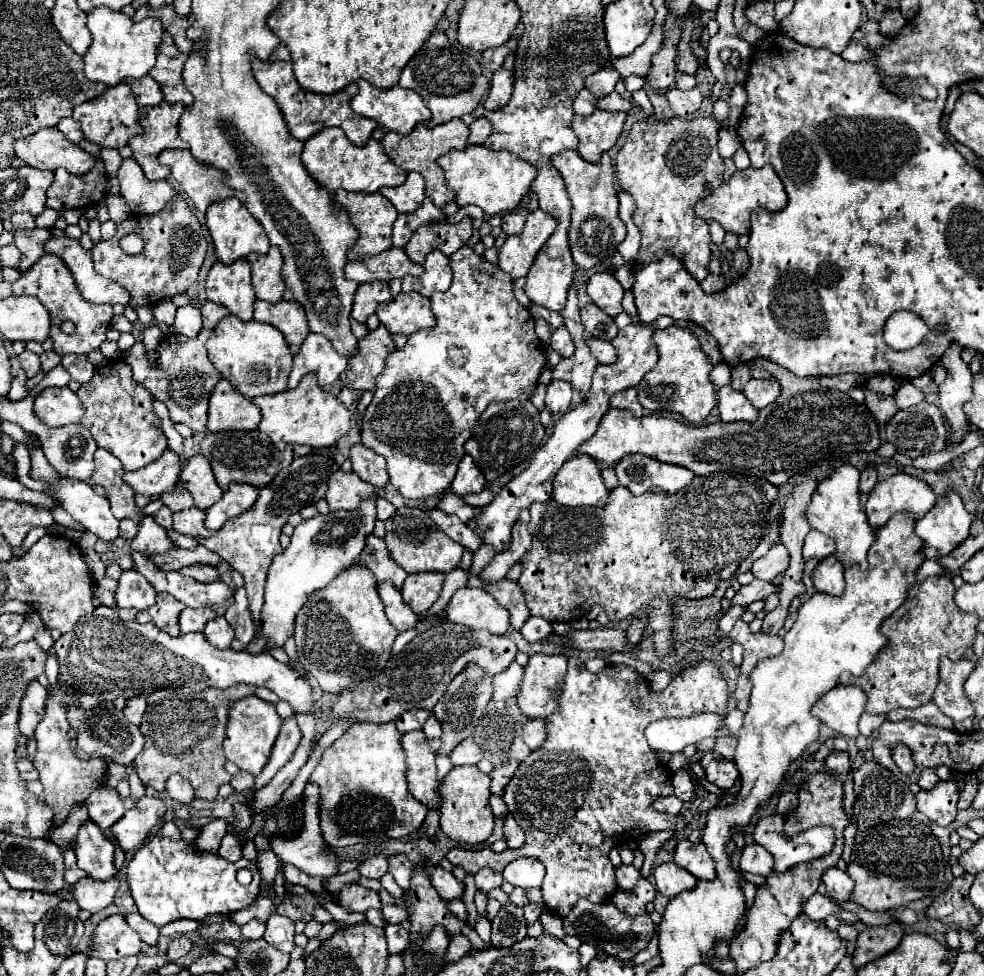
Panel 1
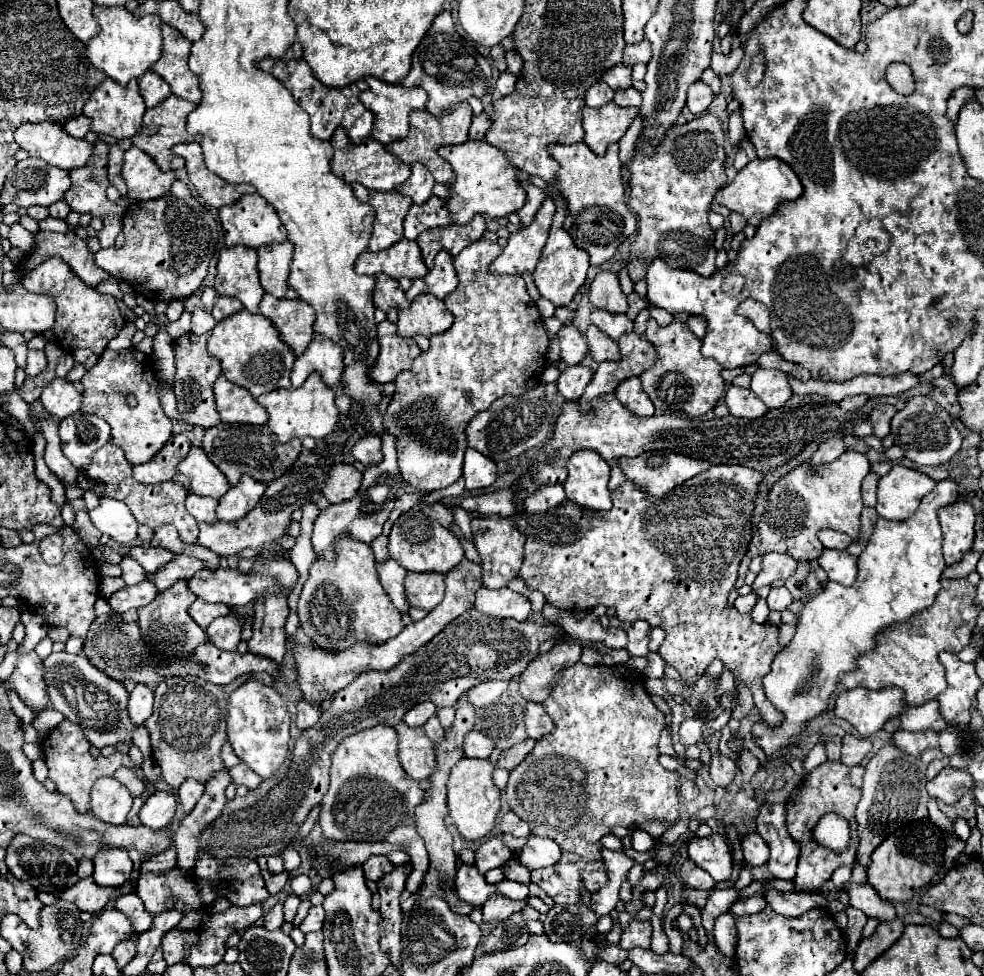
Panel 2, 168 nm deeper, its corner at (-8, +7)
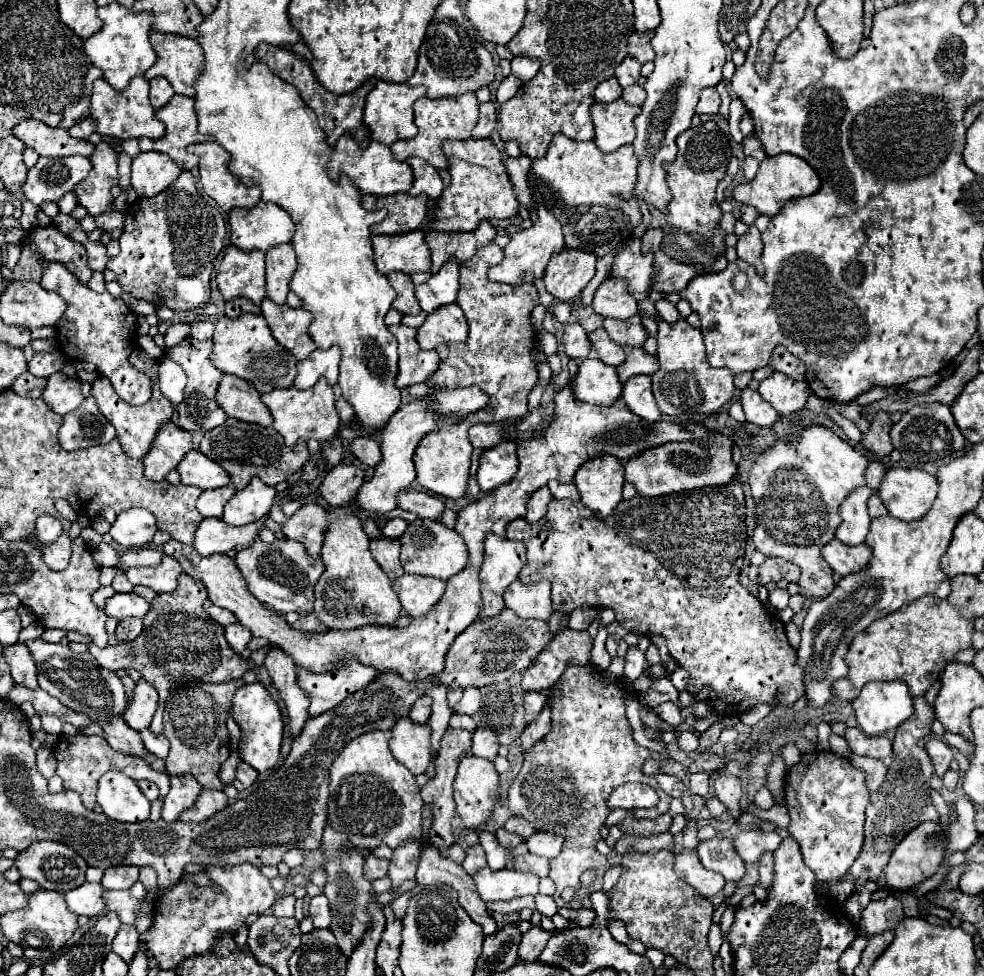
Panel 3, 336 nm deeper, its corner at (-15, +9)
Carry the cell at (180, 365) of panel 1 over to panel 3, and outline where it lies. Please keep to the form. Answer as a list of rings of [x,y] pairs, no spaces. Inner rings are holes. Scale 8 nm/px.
[[[184,338],[178,346],[170,348],[166,354],[168,358],[172,358],[176,364],[180,364],[188,376],[188,384],[186,384],[186,394],[182,404],[178,404],[178,424],[180,428],[194,432],[194,430],[212,430],[220,424],[226,422],[226,412],[216,404],[216,388],[222,380],[222,372],[214,368],[214,364],[210,362],[210,352],[212,352],[212,340],[200,342],[200,340],[192,340],[192,338]]]

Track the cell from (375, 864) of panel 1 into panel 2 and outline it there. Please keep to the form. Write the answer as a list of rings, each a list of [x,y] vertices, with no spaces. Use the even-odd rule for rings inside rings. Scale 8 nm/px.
[[[373,856],[369,858],[365,864],[363,864],[363,870],[365,870],[365,878],[367,880],[381,880],[387,872],[393,870],[393,864],[387,860],[387,856]]]

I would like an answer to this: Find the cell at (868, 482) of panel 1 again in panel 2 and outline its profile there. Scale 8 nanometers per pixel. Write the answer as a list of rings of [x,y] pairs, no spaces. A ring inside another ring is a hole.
[[[869,472],[869,474],[865,476],[865,480],[863,480],[863,486],[861,486],[863,502],[865,502],[865,506],[869,506],[869,508],[875,508],[875,504],[877,504],[877,500],[875,500],[877,480],[879,480],[879,476],[877,476],[877,474],[873,474],[873,472]]]

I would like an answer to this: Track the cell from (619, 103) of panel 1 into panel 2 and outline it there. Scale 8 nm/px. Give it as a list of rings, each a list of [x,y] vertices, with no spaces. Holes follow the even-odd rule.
[[[635,88],[617,90],[613,102],[615,102],[617,106],[641,106],[641,92],[637,92]]]

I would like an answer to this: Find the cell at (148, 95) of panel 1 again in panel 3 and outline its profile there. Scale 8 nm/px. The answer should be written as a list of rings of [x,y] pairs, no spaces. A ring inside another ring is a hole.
[[[152,78],[150,80],[150,104],[154,110],[168,104],[168,100],[174,96],[174,88],[166,78]]]

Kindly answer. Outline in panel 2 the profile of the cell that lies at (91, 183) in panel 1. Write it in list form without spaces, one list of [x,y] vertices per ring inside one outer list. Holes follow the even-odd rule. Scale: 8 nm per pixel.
[[[97,140],[97,152],[93,152],[93,162],[87,162],[81,168],[73,168],[71,174],[71,188],[65,192],[65,202],[71,210],[79,214],[91,214],[97,218],[117,216],[123,214],[127,208],[125,198],[111,202],[105,194],[109,180],[107,180],[107,152],[109,144]]]

